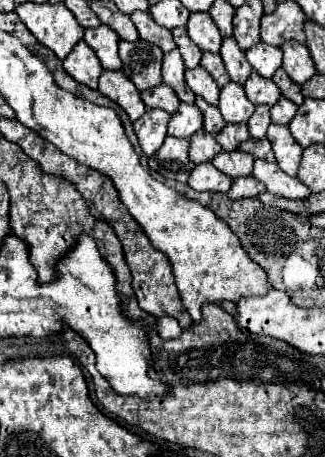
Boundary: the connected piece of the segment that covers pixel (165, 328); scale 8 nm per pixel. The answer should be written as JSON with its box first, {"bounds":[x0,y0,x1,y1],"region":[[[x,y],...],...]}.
{"bounds":[157,315,183,337],"region":[[[165,315],[165,317],[157,319],[157,331],[159,331],[161,337],[167,337],[167,333],[181,333],[183,329],[179,327],[179,323],[177,323],[175,317]]]}

